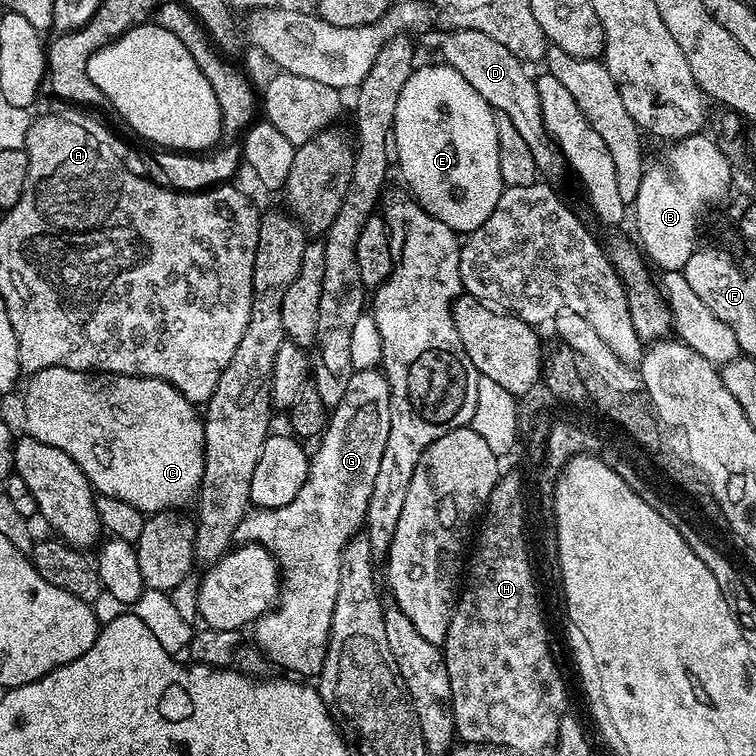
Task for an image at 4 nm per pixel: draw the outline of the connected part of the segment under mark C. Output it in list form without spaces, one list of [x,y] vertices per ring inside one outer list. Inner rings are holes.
[[[50,366],[41,372],[31,373],[27,377],[28,389],[24,392],[24,429],[27,435],[33,436],[38,442],[46,442],[46,446],[58,446],[86,474],[93,489],[101,496],[118,498],[138,511],[151,514],[168,509],[180,510],[183,504],[191,505],[197,499],[198,489],[202,482],[202,470],[204,469],[204,421],[197,405],[188,401],[183,394],[170,382],[162,378],[150,378],[149,376],[127,376],[126,374],[114,374],[113,372],[79,372],[62,366]]]

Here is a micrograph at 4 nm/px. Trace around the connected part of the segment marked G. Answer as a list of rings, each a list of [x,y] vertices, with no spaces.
[[[362,368],[353,371],[350,386],[342,402],[331,409],[327,425],[315,445],[308,461],[306,482],[302,490],[294,494],[294,502],[277,508],[253,507],[238,522],[235,539],[244,544],[261,544],[282,566],[280,598],[275,608],[260,617],[254,625],[255,647],[269,661],[289,668],[289,673],[300,678],[319,677],[322,662],[326,658],[330,638],[330,618],[334,618],[334,600],[338,594],[338,580],[342,570],[342,554],[346,546],[364,528],[370,494],[378,475],[378,462],[382,462],[382,450],[386,450],[386,438],[390,438],[390,386],[383,371]]]

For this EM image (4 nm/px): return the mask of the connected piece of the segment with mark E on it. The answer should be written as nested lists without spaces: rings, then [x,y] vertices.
[[[446,63],[426,66],[410,74],[394,113],[392,131],[398,140],[398,171],[404,175],[411,199],[421,204],[438,222],[446,222],[457,234],[471,234],[478,230],[494,214],[498,198],[504,192],[501,167],[499,166],[498,126],[493,108]]]

